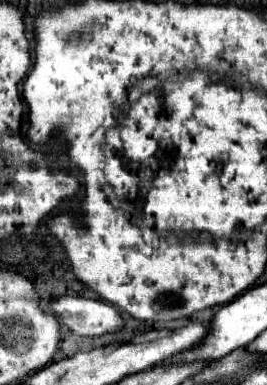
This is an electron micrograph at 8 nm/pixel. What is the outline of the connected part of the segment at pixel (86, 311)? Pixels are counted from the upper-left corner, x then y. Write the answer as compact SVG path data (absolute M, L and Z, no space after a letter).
M59 297L51 303L51 309L59 317L59 321L77 335L93 337L123 327L123 319L119 317L117 309L103 301L83 297Z

